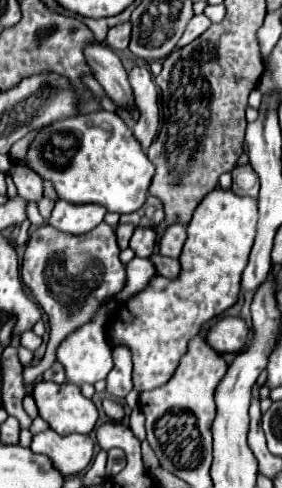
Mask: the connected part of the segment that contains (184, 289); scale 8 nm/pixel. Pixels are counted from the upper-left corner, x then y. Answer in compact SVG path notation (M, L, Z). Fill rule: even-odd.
M213 189L193 213L177 279L153 277L145 291L125 303L115 315L109 333L125 341L133 353L133 385L143 393L169 381L173 369L185 355L191 337L209 319L235 305L241 289L241 273L247 265L257 227L257 199L239 197L231 189Z

